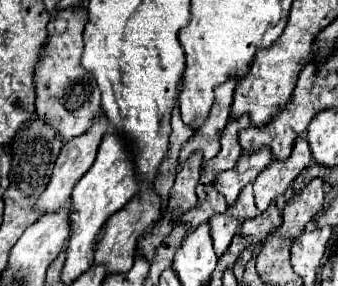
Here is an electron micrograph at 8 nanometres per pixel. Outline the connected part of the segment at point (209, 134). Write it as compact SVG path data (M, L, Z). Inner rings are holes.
M228 80L228 82L220 84L214 90L216 92L216 100L214 100L214 106L210 110L210 116L208 116L206 124L200 130L196 130L194 136L184 144L184 148L180 152L182 164L194 152L202 152L204 162L214 158L220 152L220 136L222 136L222 132L224 132L224 128L226 128L226 124L230 120L234 88L236 88L236 80Z

